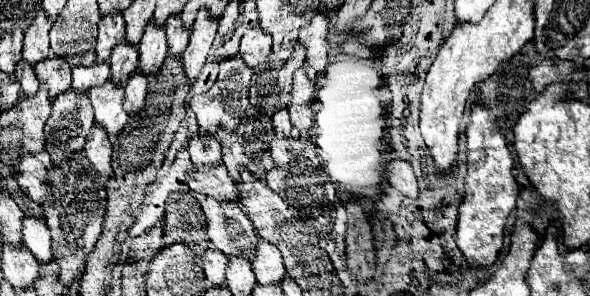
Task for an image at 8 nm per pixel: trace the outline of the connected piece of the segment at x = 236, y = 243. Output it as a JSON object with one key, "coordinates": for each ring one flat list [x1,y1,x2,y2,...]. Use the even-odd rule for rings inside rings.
{"coordinates":[[206,196,202,200,202,212,206,218,206,232,210,246,222,250,226,256,244,256,252,258,252,246,256,246,258,232,252,226,250,218,234,202,216,200],[238,216,238,218,236,218]]}

